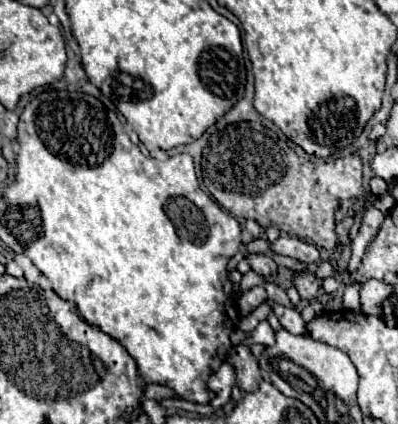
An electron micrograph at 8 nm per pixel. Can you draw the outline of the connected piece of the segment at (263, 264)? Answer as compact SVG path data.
M249 255L247 259L251 263L251 269L255 273L259 273L261 277L269 277L269 275L277 273L277 263L267 255Z

